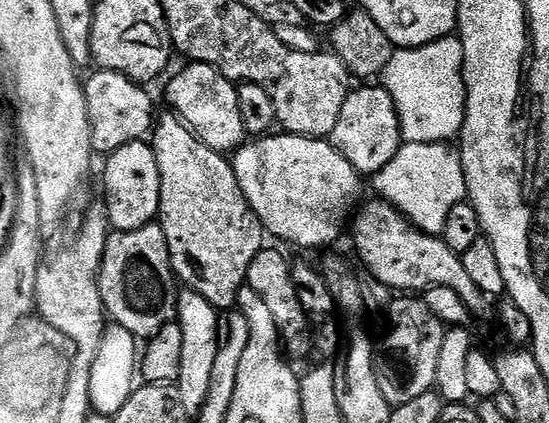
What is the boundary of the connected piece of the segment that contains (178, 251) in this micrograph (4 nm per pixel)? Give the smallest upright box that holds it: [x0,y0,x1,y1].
[149,115,265,309]

